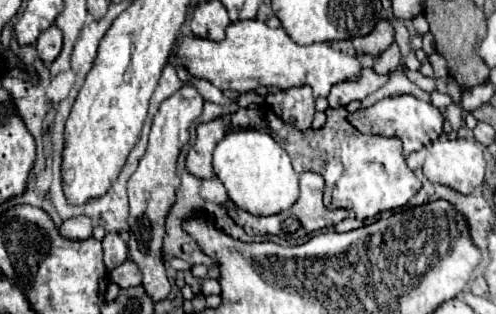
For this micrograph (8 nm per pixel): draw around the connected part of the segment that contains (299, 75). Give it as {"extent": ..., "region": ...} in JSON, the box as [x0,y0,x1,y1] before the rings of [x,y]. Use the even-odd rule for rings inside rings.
{"extent":[171,20,361,96],"region":[[[237,20],[237,22],[231,22],[227,26],[227,36],[221,42],[197,38],[197,36],[183,36],[179,46],[177,46],[175,56],[171,58],[171,64],[173,66],[181,64],[191,76],[209,80],[219,90],[249,92],[249,90],[259,88],[259,84],[265,86],[265,88],[277,86],[281,90],[287,90],[287,88],[303,86],[303,84],[309,82],[309,86],[313,88],[315,96],[327,96],[333,84],[343,82],[343,80],[355,80],[355,78],[359,78],[359,72],[361,72],[359,56],[349,56],[349,54],[337,52],[337,50],[331,48],[329,42],[315,42],[315,44],[299,46],[287,36],[287,32],[283,28],[269,28],[265,22],[259,22],[259,20]]]}

